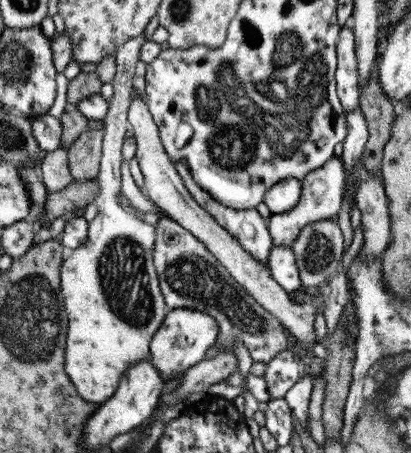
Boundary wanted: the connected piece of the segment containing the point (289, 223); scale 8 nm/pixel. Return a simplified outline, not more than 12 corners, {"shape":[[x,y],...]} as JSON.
{"shape":[[334,155],[308,173],[301,200],[271,214],[273,245],[291,247],[310,222],[336,221],[345,191]]}

